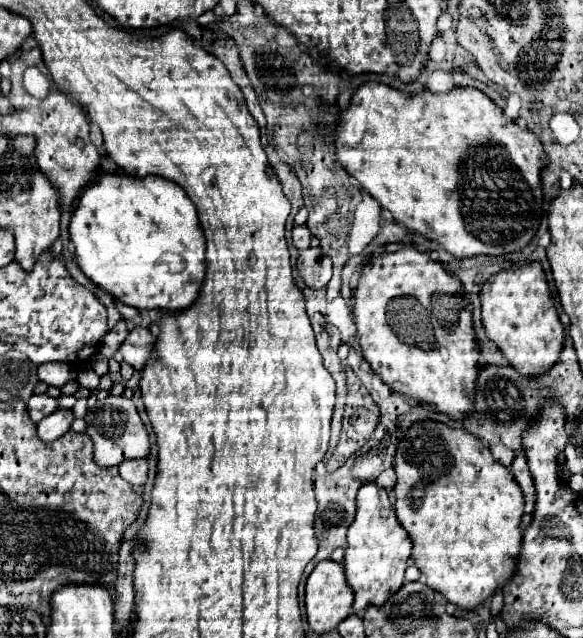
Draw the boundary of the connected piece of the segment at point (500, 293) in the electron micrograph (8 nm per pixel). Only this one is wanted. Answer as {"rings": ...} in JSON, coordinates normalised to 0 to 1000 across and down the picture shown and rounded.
{"rings":[[[904,412],[846,431],[825,453],[825,484],[835,528],[897,591],[925,591],[959,566],[969,516],[959,506],[935,428],[925,412]]]}

